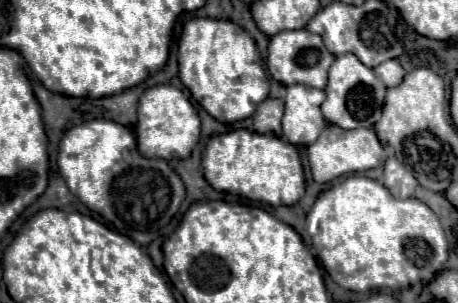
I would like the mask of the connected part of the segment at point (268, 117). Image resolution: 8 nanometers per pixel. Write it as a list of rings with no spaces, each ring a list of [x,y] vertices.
[[[266,98],[262,104],[258,104],[258,108],[252,116],[254,118],[254,130],[260,132],[260,134],[282,136],[282,130],[280,130],[282,112],[284,112],[284,102],[282,100]]]

